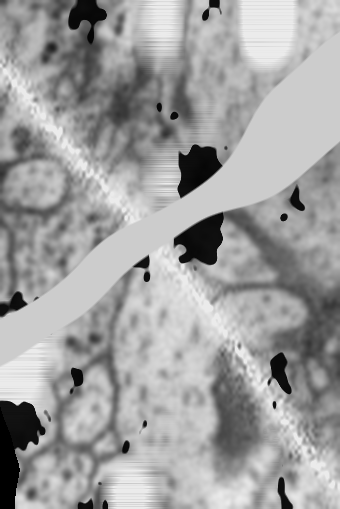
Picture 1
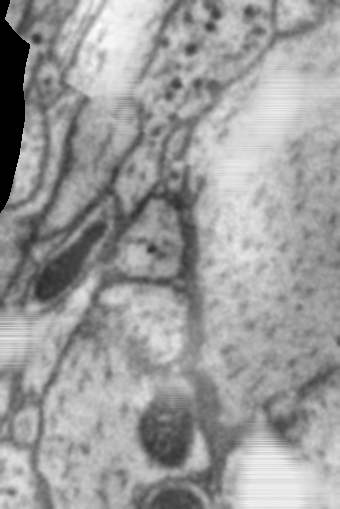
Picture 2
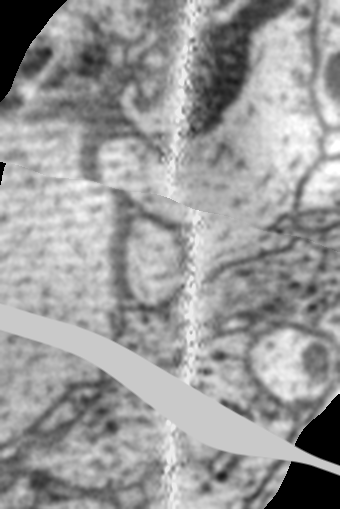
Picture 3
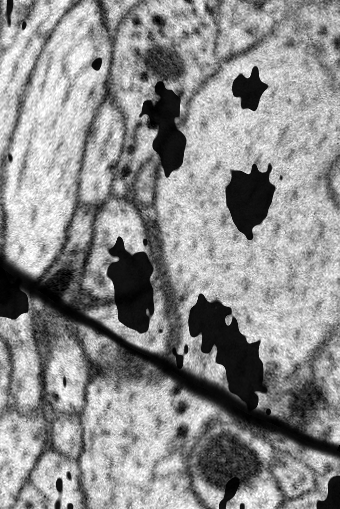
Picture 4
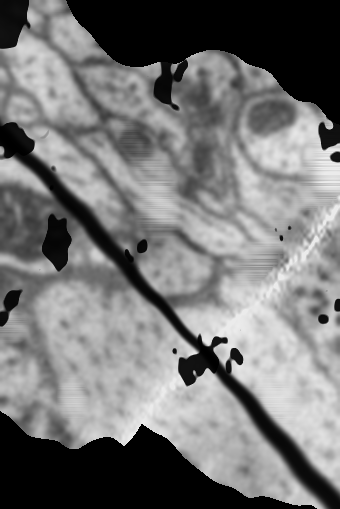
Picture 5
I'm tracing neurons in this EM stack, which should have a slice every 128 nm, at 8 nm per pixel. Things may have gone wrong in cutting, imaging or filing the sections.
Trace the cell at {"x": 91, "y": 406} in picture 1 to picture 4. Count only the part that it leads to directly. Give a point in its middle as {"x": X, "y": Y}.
{"x": 15, "y": 444}

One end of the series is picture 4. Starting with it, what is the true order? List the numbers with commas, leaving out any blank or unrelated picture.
4, 2, 5, 3, 1

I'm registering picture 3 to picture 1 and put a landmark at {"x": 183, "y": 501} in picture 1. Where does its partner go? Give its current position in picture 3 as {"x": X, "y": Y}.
{"x": 283, "y": 51}

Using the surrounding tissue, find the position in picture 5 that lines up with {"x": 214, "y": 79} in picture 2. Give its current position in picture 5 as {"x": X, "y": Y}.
{"x": 322, "y": 333}

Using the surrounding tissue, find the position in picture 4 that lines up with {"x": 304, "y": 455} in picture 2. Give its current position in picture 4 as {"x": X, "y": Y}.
{"x": 334, "y": 418}

